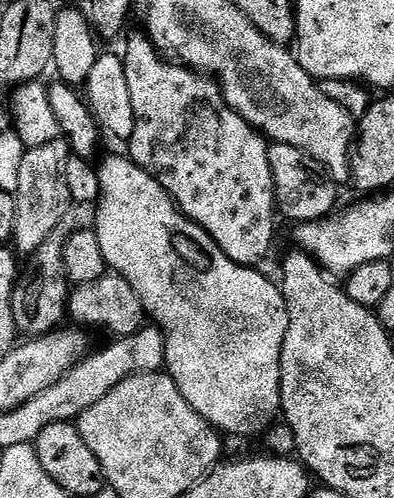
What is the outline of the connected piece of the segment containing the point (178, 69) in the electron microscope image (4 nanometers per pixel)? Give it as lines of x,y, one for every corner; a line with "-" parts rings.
140,35
128,39
129,49
123,59
136,118
134,133
126,141
127,154
135,166
151,175
161,191
174,200
185,220
197,223
232,263
241,269
251,268
267,257
276,235
278,212
270,173
269,140
228,107
217,80
190,67
165,61
152,46
151,39

